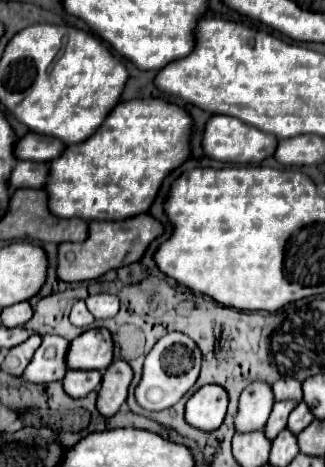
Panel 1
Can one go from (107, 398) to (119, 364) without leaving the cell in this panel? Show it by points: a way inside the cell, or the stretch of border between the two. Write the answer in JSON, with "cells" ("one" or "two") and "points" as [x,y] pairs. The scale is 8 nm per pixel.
{"cells":"one","points":[[111,373]]}

